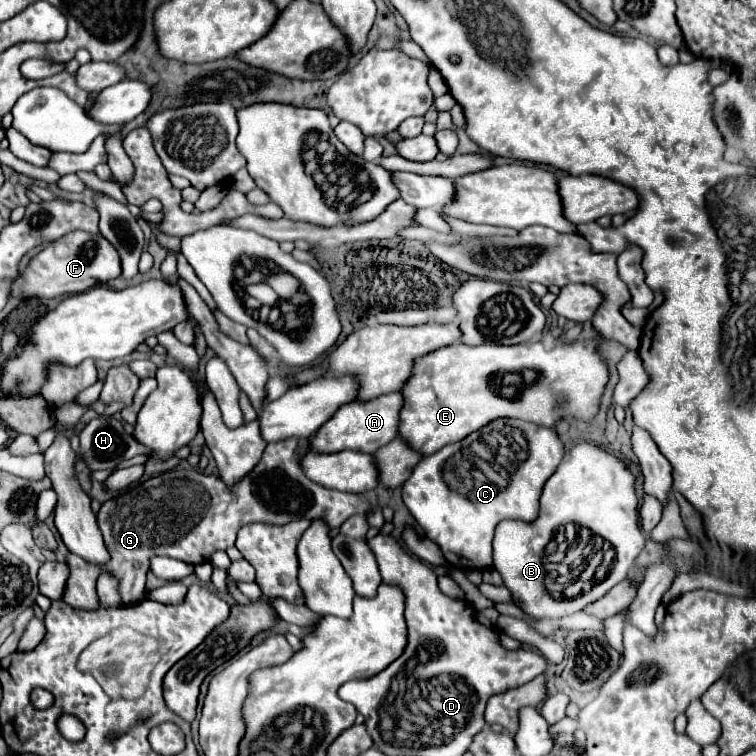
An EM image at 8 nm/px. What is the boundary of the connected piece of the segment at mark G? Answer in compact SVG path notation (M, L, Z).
M296 438L268 444L258 466L250 474L246 474L236 484L236 488L228 488L218 476L208 478L206 474L198 470L170 470L138 484L134 490L128 490L120 494L118 498L104 502L98 512L98 526L102 530L104 542L112 558L108 564L96 565L88 564L74 554L68 554L66 562L70 568L70 578L68 578L68 588L64 592L64 600L74 608L86 608L86 610L96 608L96 580L102 572L109 572L118 580L118 594L122 598L122 604L136 604L144 600L144 592L146 592L144 582L146 582L146 572L150 568L152 556L168 556L168 558L176 558L176 560L196 566L196 564L208 562L214 552L232 548L236 542L238 530L246 524L262 522L262 524L280 526L292 520L310 520L310 522L324 520L330 528L340 528L340 524L344 524L348 516L368 514L372 510L364 494L344 494L344 492L328 490L328 488L322 488L320 484L310 482L298 468L298 460L294 456L296 446L298 446Z

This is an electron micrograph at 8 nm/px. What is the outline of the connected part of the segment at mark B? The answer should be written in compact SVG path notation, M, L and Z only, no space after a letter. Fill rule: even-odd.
M582 442L582 444L576 444L572 446L560 466L554 470L554 474L546 480L544 484L544 490L542 490L542 496L540 496L540 512L538 512L538 518L532 520L532 522L524 522L524 520L502 520L498 526L496 526L496 534L494 534L494 542L492 542L492 560L494 560L494 568L500 572L502 580L504 580L504 586L512 592L514 596L514 602L526 612L530 614L532 618L560 618L560 616L566 616L566 614L574 614L574 612L580 612L584 606L588 606L590 602L602 598L610 588L614 588L618 582L622 582L624 578L628 578L628 572L632 570L634 566L634 560L636 556L640 554L640 550L644 548L644 540L646 536L642 534L640 526L638 526L638 498L634 494L634 474L626 468L626 464L622 460L618 460L616 456L604 452L602 448L594 446L594 444L588 444L588 442ZM562 526L574 526L574 534L570 534L570 538L566 536L566 528Z

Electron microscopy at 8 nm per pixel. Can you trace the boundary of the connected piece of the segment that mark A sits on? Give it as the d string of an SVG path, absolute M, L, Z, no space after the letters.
M384 394L368 402L348 402L342 404L334 416L318 428L318 432L312 436L310 446L316 454L332 454L342 450L356 450L364 454L374 454L380 446L388 444L396 438L398 430L398 412L402 408L402 394Z

